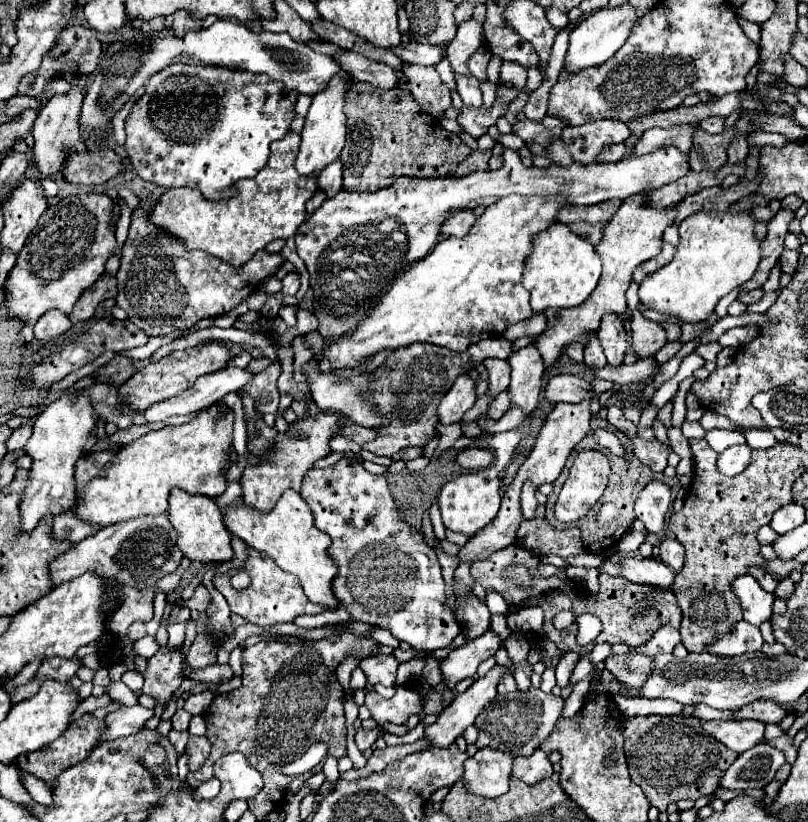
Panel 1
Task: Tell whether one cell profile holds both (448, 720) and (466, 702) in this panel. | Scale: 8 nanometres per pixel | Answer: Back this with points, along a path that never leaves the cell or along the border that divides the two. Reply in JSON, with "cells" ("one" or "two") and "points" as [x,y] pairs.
{"cells":"one","points":[[460,714]]}

